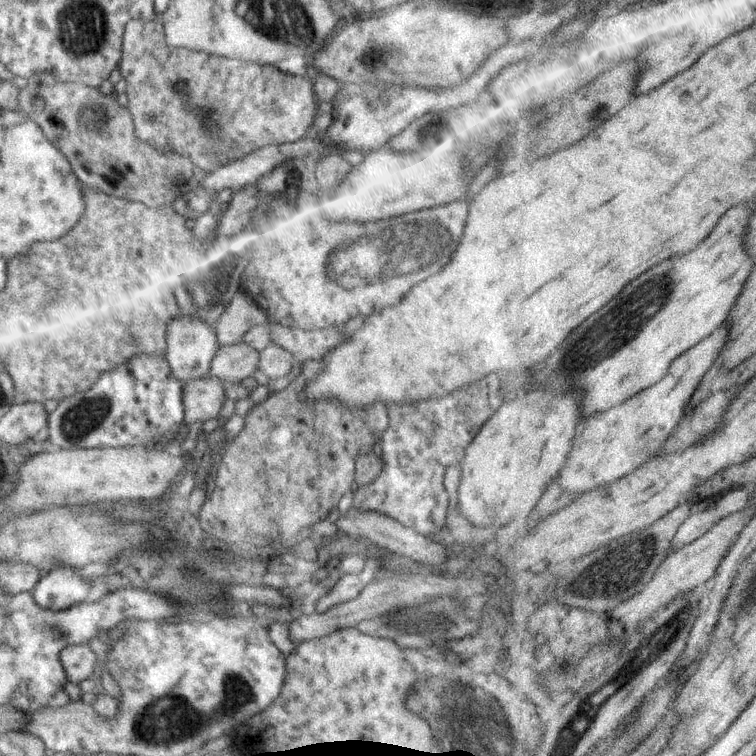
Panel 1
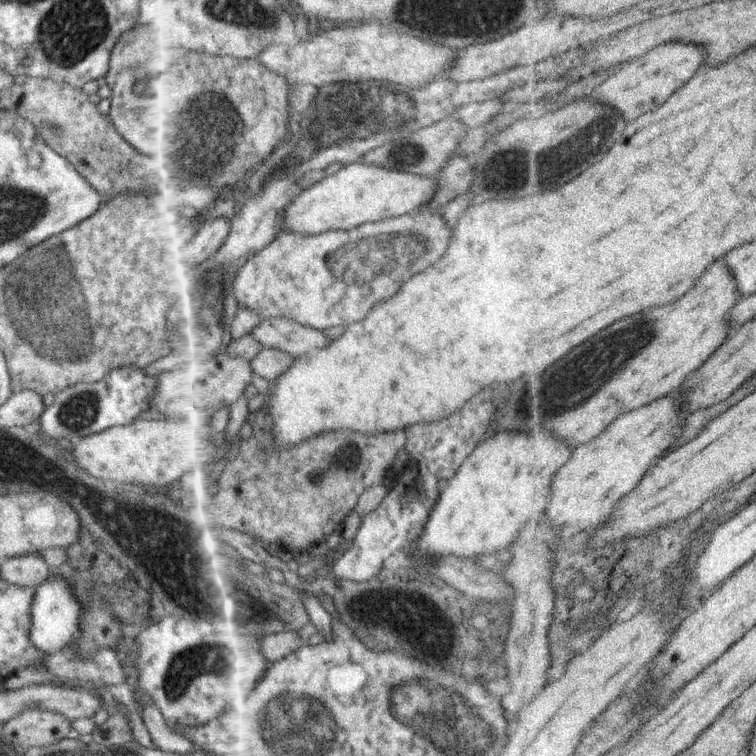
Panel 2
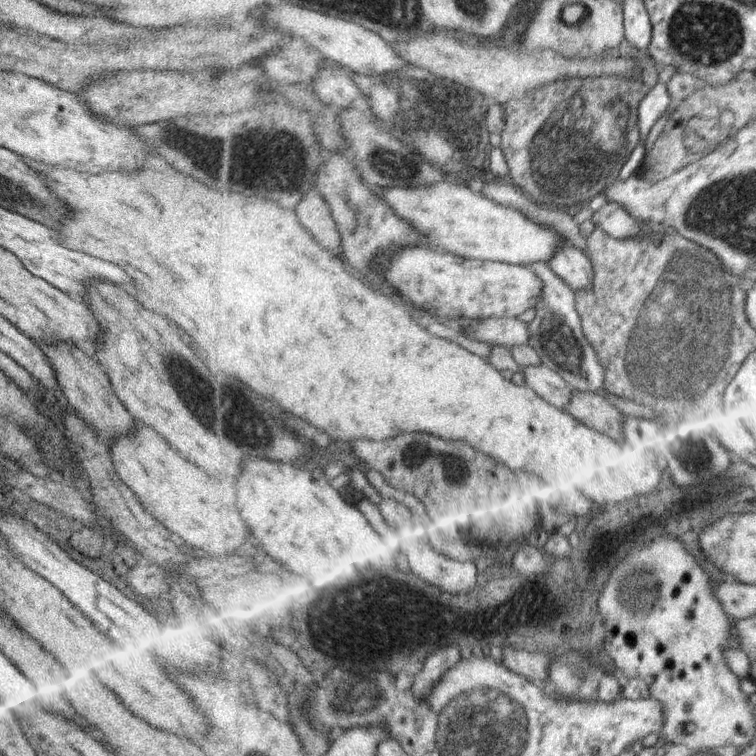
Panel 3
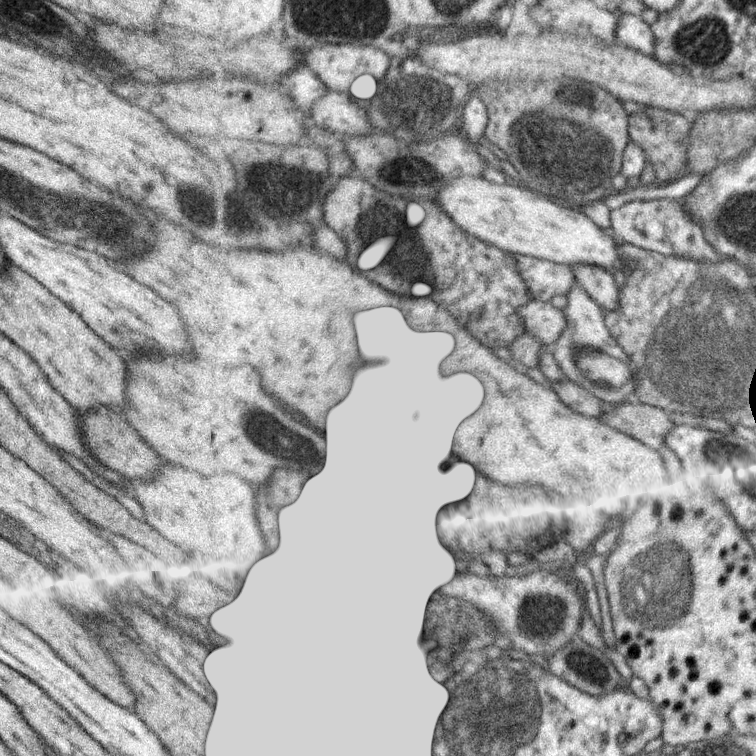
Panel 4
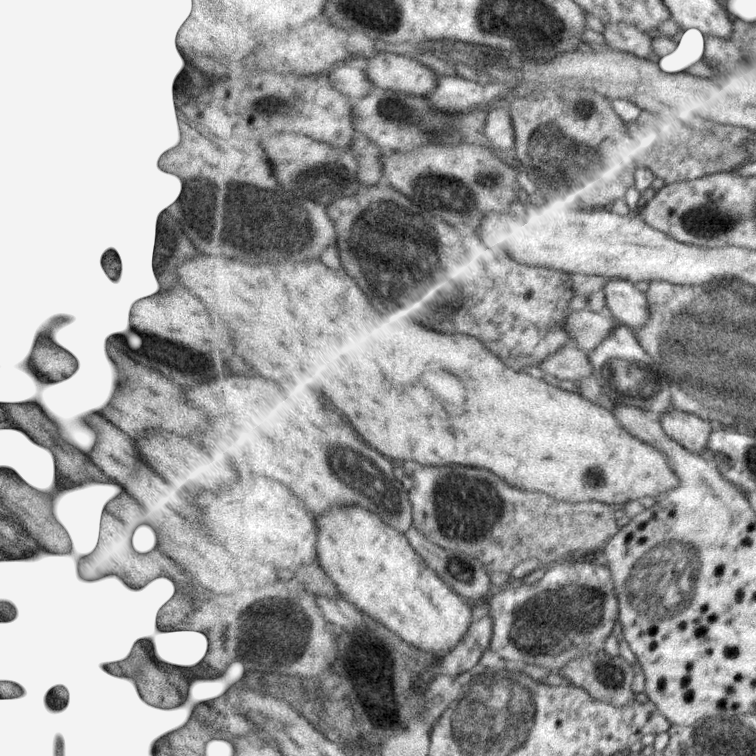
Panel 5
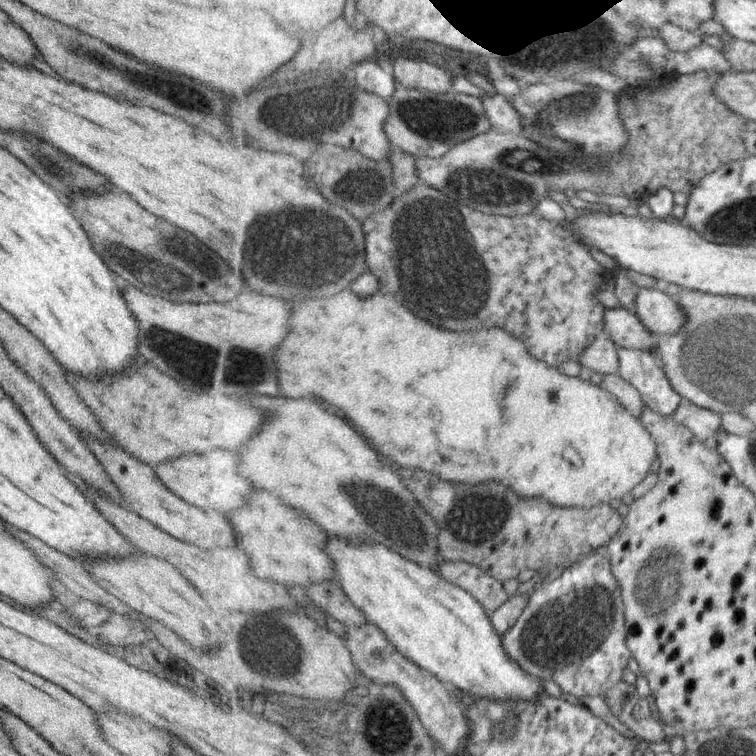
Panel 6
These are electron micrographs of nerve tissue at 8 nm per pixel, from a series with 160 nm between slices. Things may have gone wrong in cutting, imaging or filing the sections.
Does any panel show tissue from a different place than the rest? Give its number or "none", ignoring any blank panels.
none

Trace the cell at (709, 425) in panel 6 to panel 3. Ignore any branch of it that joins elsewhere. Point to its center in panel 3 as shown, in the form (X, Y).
(589, 407)

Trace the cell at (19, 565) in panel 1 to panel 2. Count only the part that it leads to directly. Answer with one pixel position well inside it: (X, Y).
(31, 569)

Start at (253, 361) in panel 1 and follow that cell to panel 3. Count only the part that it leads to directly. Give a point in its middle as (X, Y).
(547, 382)

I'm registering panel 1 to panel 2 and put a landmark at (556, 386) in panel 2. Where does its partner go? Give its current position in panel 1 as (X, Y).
(540, 385)

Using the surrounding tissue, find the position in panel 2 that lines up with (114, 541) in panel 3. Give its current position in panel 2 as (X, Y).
(640, 552)

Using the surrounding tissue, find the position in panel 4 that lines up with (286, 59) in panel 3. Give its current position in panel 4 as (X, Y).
(263, 86)

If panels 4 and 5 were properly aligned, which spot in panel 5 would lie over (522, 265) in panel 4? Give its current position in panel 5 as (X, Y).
(524, 279)

